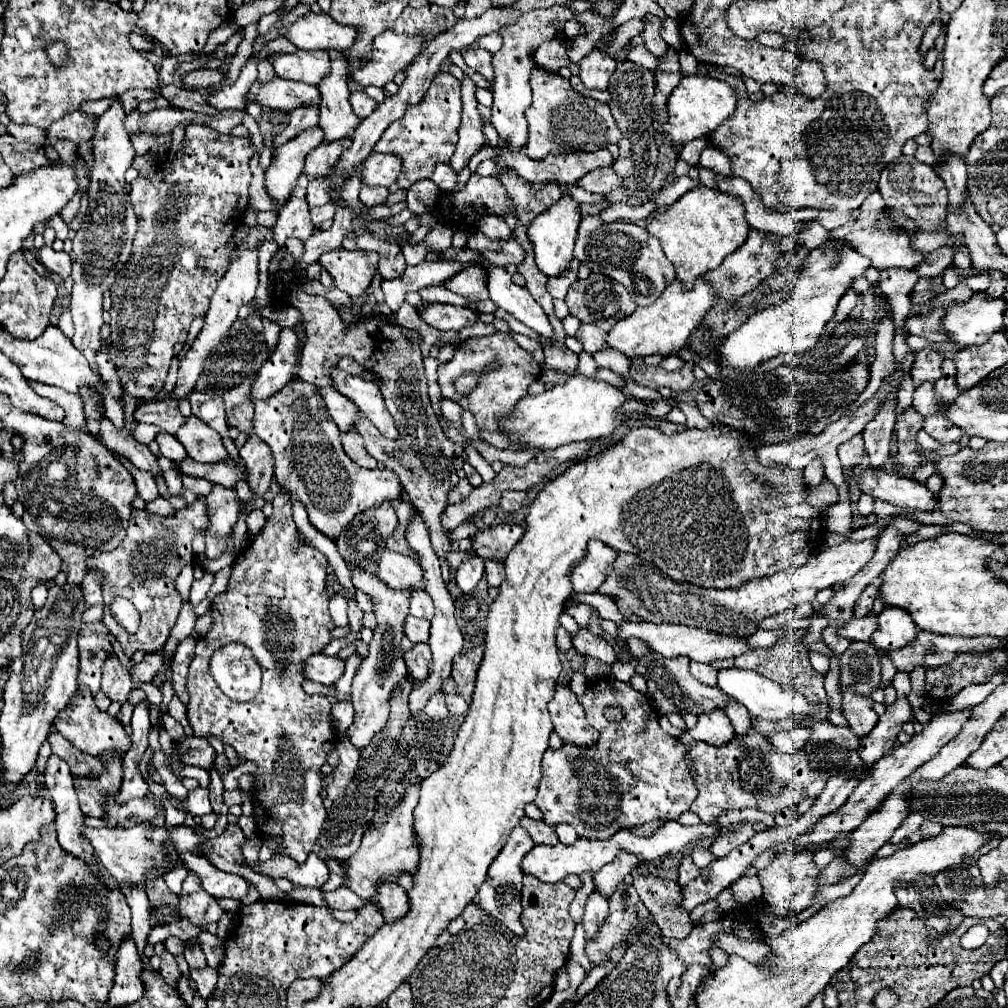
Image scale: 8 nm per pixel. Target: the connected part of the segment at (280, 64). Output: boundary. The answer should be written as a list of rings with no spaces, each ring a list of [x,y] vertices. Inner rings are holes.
[[[297,50],[293,54],[269,54],[275,76],[287,80],[299,80],[305,84],[319,84],[331,68],[325,50]]]

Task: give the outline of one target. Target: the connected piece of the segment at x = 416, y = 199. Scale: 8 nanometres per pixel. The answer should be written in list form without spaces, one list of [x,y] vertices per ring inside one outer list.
[[[431,180],[415,182],[415,184],[407,190],[407,208],[409,208],[413,214],[433,212],[435,206],[437,206],[439,196],[441,196],[441,190],[439,190],[437,184],[433,184]]]

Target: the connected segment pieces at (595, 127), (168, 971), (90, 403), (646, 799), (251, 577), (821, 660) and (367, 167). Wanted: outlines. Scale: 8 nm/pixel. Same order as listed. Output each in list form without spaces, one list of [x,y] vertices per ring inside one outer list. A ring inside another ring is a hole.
[[[535,66],[531,72],[531,88],[533,102],[525,110],[525,118],[529,122],[529,138],[523,148],[529,158],[543,160],[553,152],[595,152],[599,148],[607,148],[611,142],[621,140],[623,134],[615,124],[611,108],[575,92],[567,78]]]
[[[165,948],[165,952],[161,954],[159,974],[167,980],[167,984],[169,984],[171,988],[175,988],[177,982],[179,982],[179,978],[181,978],[181,972],[179,972],[179,968],[177,968],[177,962],[175,962],[173,954],[171,954],[167,948]]]
[[[83,388],[83,390],[79,390],[79,394],[85,404],[85,420],[87,420],[85,432],[99,440],[99,422],[101,422],[101,418],[105,418],[103,398],[99,392],[95,392],[91,388]]]
[[[607,678],[607,680],[591,682],[591,684],[587,686],[587,692],[585,692],[579,700],[581,700],[581,704],[583,704],[583,708],[585,708],[585,714],[587,714],[589,724],[601,734],[601,738],[599,738],[597,744],[593,744],[593,746],[589,746],[589,748],[577,748],[577,746],[565,744],[561,750],[547,750],[547,752],[543,754],[543,778],[541,778],[541,784],[539,784],[539,794],[537,794],[537,798],[535,798],[535,806],[543,812],[545,824],[549,824],[549,826],[555,828],[557,824],[567,822],[567,824],[575,826],[575,830],[577,830],[577,834],[579,834],[581,838],[603,840],[603,838],[611,838],[615,832],[619,832],[619,830],[623,830],[623,828],[639,826],[639,824],[645,824],[645,822],[651,822],[651,820],[657,820],[657,818],[673,820],[673,818],[677,818],[679,814],[687,812],[689,806],[691,806],[691,802],[697,798],[697,786],[695,786],[695,782],[693,782],[693,778],[689,776],[689,770],[687,770],[687,766],[685,766],[685,746],[681,744],[681,740],[669,736],[669,734],[659,726],[659,714],[657,714],[655,706],[651,706],[649,696],[633,690],[633,688],[631,688],[629,684],[625,684],[625,682],[619,682],[619,680],[615,680],[615,678]],[[609,704],[617,704],[617,706],[621,706],[621,708],[625,710],[625,718],[623,718],[621,722],[609,722],[609,720],[605,720],[603,710],[605,710]]]
[[[279,492],[271,504],[273,514],[267,518],[265,528],[253,538],[247,552],[243,550],[237,556],[227,590],[219,594],[211,604],[213,628],[197,640],[195,658],[191,660],[187,674],[187,690],[191,696],[187,706],[187,718],[195,736],[217,736],[223,744],[235,748],[237,758],[257,764],[257,770],[253,772],[253,804],[257,830],[261,836],[275,838],[275,842],[279,842],[279,854],[291,856],[295,862],[303,864],[311,854],[311,848],[319,838],[321,826],[327,816],[323,798],[319,794],[321,766],[327,754],[335,748],[337,738],[329,720],[331,702],[327,700],[327,696],[309,696],[303,692],[299,682],[303,680],[303,660],[311,654],[321,652],[331,642],[331,630],[335,628],[335,624],[329,616],[329,596],[325,592],[327,558],[319,550],[301,546],[297,542],[297,528],[293,522],[291,502],[287,494]],[[225,644],[245,644],[247,648],[251,648],[255,662],[259,662],[261,666],[261,690],[249,702],[233,702],[219,690],[215,678],[211,678],[211,654]]]
[[[809,652],[809,658],[811,658],[811,664],[815,666],[815,670],[819,672],[821,675],[826,676],[829,671],[829,657],[827,654],[823,654],[823,652]]]
[[[369,154],[359,170],[365,186],[385,186],[389,188],[401,172],[401,160],[393,154]]]

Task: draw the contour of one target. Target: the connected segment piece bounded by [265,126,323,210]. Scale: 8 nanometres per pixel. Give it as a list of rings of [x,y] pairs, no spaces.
[[[311,128],[279,146],[273,154],[273,164],[265,172],[265,192],[275,200],[277,210],[287,202],[297,186],[297,178],[305,170],[305,156],[323,142],[323,130]]]

